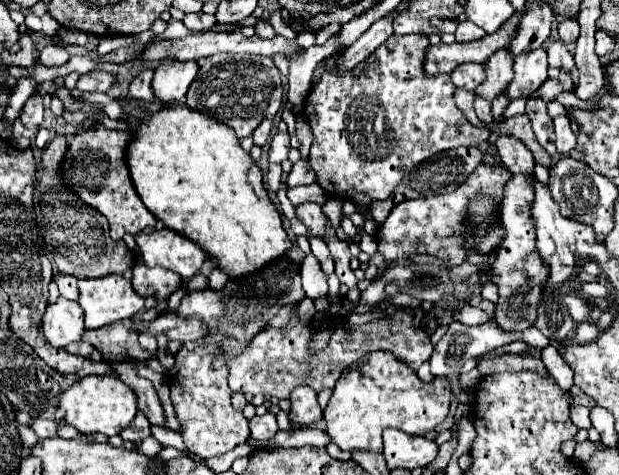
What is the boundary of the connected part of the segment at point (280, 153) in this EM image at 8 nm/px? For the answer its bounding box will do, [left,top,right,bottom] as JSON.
[268,132,290,162]

